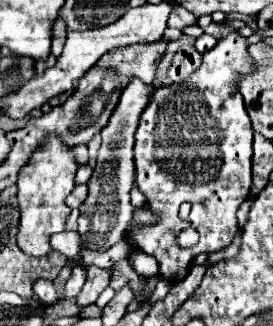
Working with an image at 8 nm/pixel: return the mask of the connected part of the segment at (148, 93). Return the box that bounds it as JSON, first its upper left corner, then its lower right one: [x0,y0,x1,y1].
[78,79,152,251]

